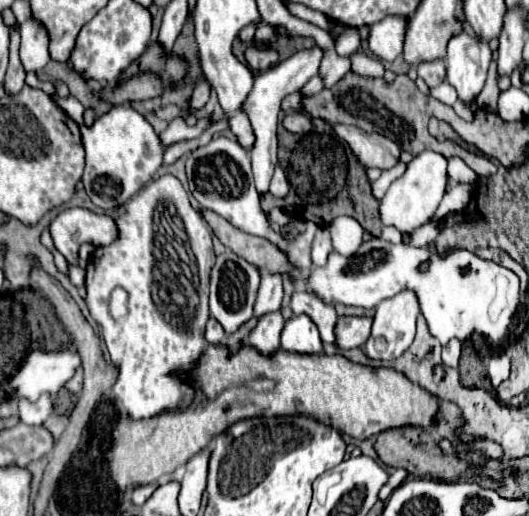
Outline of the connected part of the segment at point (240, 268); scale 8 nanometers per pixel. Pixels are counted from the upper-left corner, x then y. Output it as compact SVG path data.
M231 250L217 256L217 262L211 272L211 296L209 296L209 310L211 316L221 322L225 334L233 334L237 326L243 326L253 318L253 306L257 300L257 290L261 284L261 272L257 266L245 262L245 258L233 254Z

